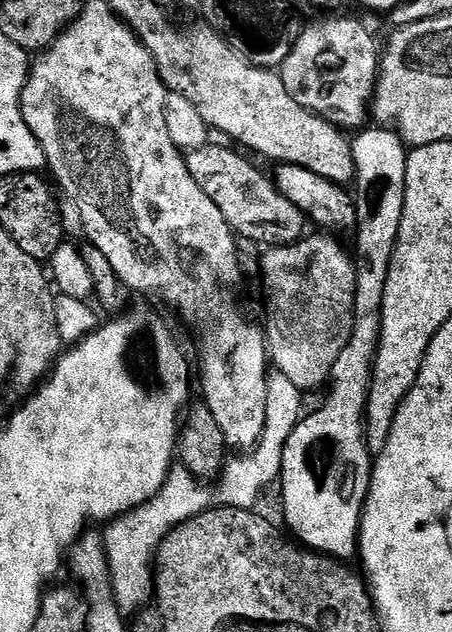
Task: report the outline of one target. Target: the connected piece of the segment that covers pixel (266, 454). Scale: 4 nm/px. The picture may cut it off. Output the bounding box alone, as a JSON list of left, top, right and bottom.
[102,370,305,616]

